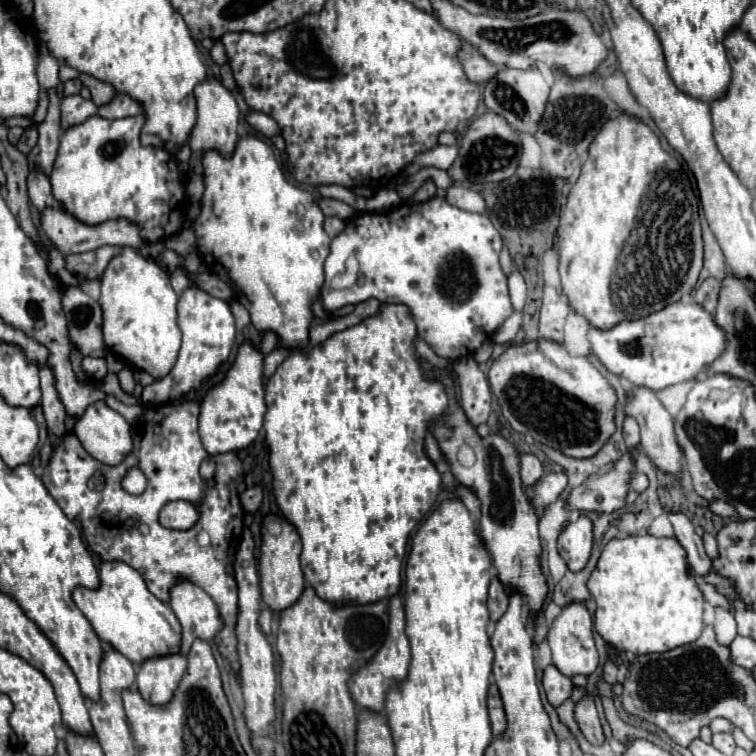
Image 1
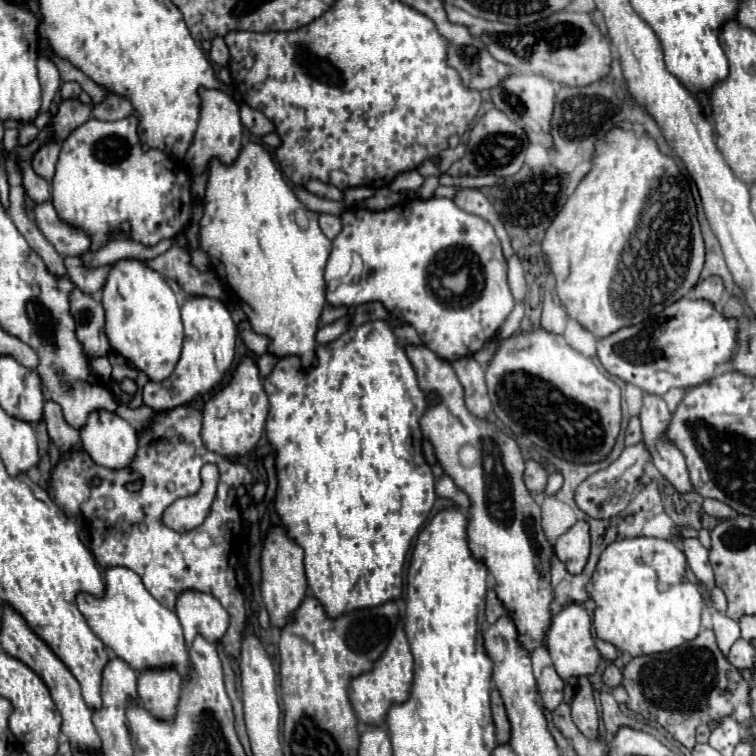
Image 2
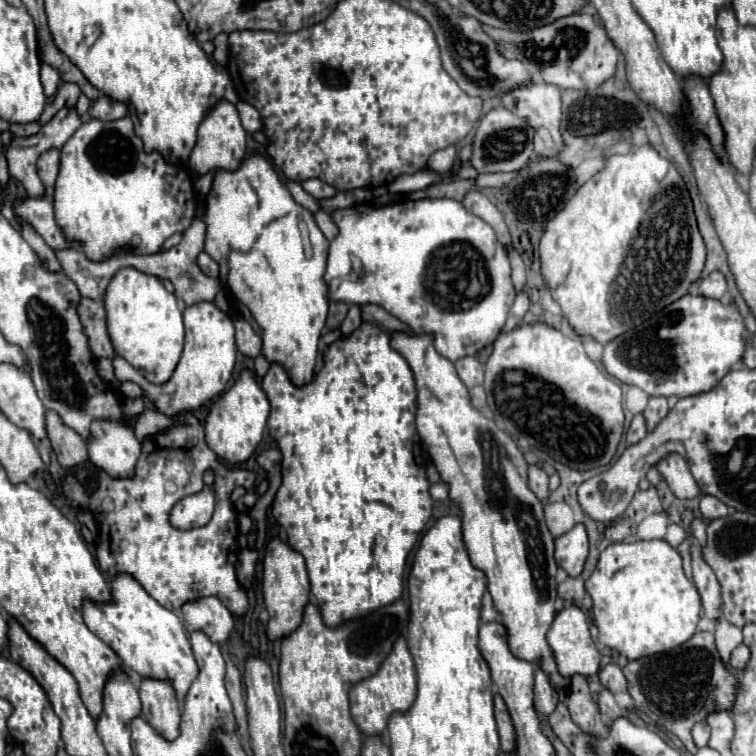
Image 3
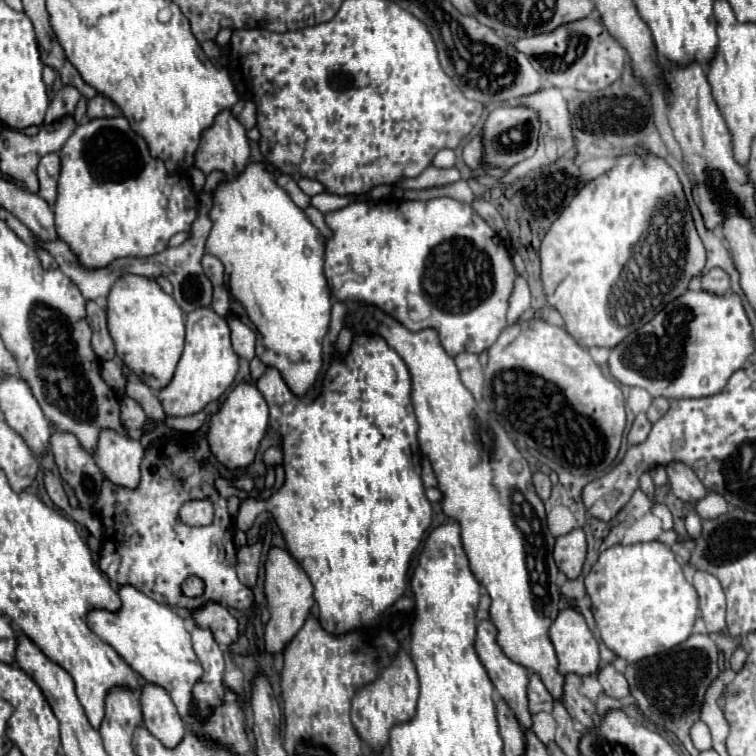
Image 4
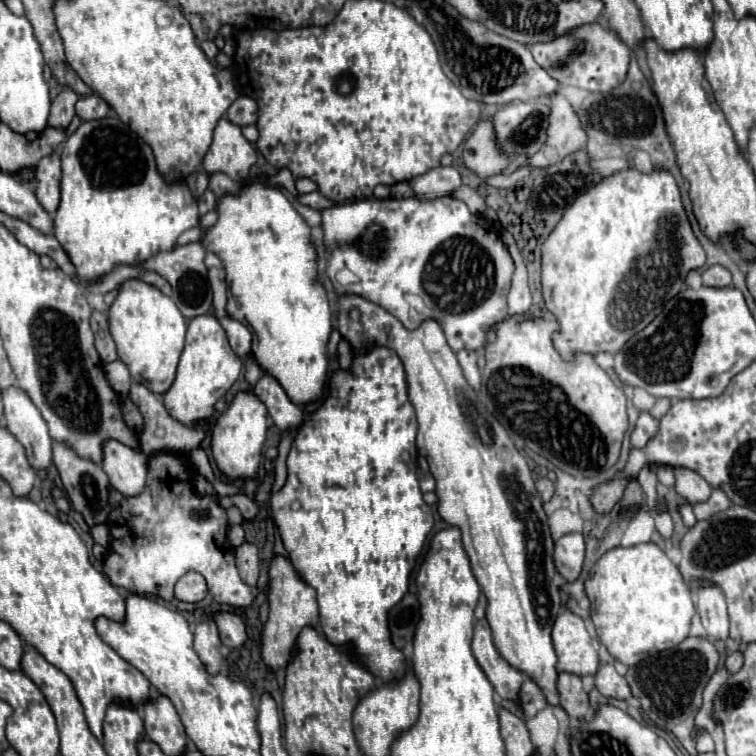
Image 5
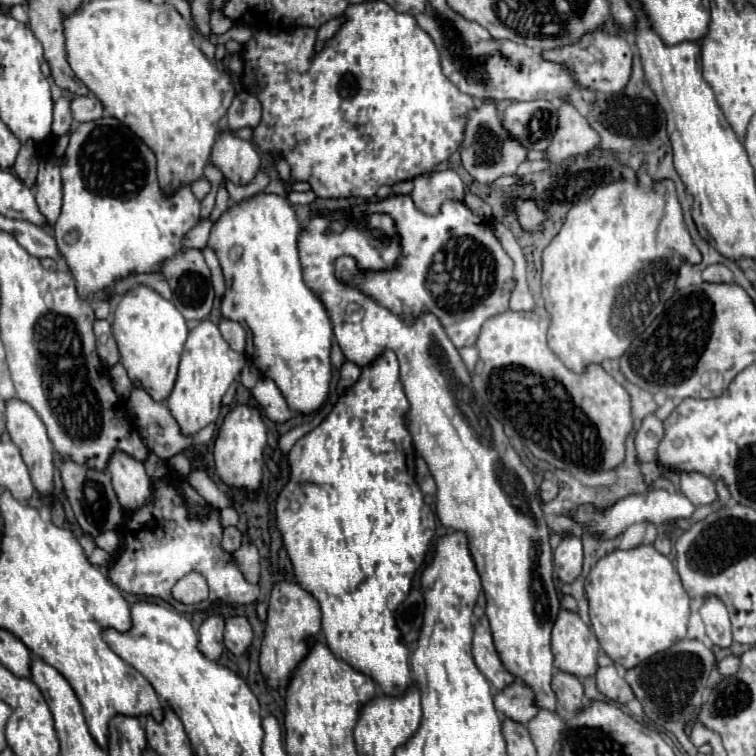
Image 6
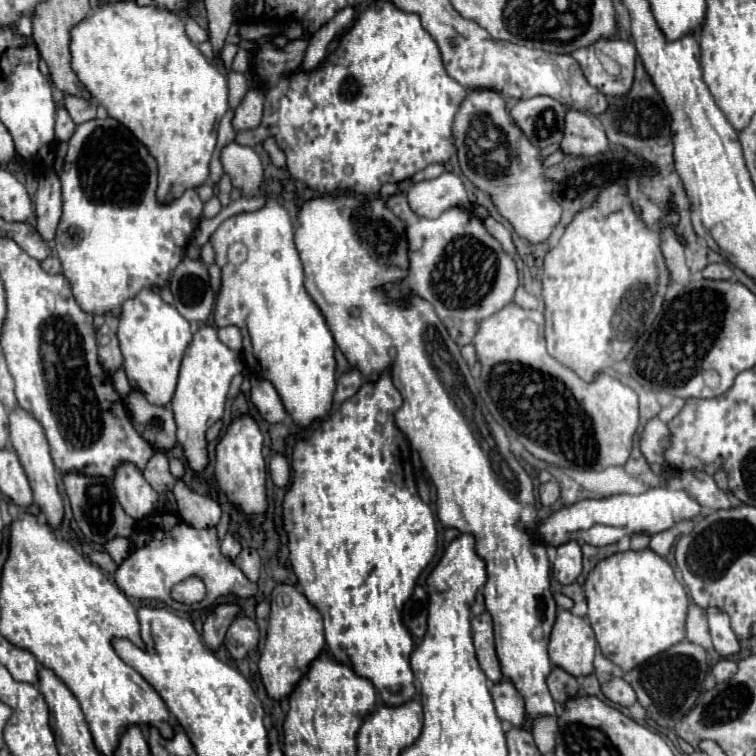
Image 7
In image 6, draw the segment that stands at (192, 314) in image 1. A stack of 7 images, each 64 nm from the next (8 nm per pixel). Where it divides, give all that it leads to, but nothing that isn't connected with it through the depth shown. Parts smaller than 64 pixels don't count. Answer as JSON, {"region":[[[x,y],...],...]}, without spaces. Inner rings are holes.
{"region":[[[200,320],[190,330],[186,348],[182,352],[174,390],[166,398],[166,404],[184,434],[194,434],[218,418],[220,400],[226,394],[226,390],[230,388],[230,384],[238,378],[244,362],[246,362],[246,356],[234,352],[226,344],[226,340],[222,338],[222,334],[214,322]]]}

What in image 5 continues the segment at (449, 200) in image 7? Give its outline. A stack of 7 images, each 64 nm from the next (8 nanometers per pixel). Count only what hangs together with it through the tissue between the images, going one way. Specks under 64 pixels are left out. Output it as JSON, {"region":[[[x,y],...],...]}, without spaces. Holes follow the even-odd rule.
{"region":[[[438,166],[428,170],[424,176],[416,176],[408,180],[408,184],[416,192],[418,200],[434,200],[434,198],[452,194],[452,190],[456,190],[462,184],[462,180],[456,168]]]}

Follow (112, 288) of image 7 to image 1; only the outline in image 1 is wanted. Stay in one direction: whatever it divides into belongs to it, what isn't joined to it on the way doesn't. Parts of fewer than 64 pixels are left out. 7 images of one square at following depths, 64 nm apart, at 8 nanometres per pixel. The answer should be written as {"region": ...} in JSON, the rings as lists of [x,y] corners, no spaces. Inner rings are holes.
{"region":[[[94,114],[86,122],[66,128],[60,136],[50,184],[56,200],[64,200],[64,210],[80,220],[100,224],[100,220],[124,216],[144,228],[144,240],[160,242],[180,230],[186,190],[174,156],[164,148],[140,144],[144,122],[144,114],[116,120]]]}

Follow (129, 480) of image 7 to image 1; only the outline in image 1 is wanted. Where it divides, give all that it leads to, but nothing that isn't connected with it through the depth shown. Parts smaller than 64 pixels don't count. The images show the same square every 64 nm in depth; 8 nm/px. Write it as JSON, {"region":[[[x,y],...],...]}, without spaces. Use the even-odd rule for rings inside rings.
{"region":[[[104,400],[90,404],[74,426],[86,452],[108,466],[120,464],[128,448],[132,448],[130,430],[132,426],[118,412],[108,408]]]}

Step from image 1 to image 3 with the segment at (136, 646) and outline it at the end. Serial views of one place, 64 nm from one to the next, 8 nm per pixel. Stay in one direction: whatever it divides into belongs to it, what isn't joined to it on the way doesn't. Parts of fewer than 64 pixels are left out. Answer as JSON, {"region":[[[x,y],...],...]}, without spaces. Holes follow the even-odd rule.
{"region":[[[130,574],[112,576],[112,600],[110,602],[92,602],[84,600],[82,616],[86,626],[108,644],[124,664],[144,676],[156,676],[160,680],[172,680],[176,694],[184,700],[188,684],[196,678],[196,660],[188,642],[188,632],[182,620],[168,608],[160,606]]]}

